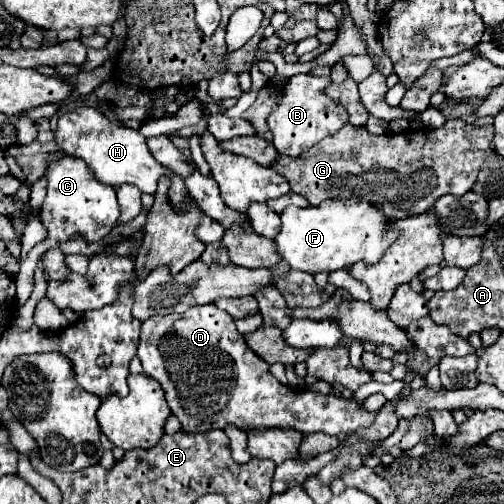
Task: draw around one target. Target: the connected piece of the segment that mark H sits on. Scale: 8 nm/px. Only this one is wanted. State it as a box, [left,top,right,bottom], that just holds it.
[55,106,189,210]

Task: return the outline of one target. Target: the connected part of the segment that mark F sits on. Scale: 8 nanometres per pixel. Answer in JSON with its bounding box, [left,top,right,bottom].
[275,200,399,274]

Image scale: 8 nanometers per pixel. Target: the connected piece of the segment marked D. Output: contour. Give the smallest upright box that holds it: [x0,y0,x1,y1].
[137,304,375,436]

